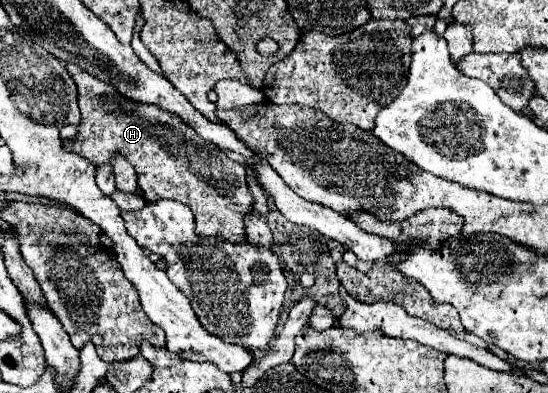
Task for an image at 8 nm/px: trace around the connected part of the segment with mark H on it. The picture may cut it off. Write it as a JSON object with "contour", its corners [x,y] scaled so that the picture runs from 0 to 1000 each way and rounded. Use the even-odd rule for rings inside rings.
{"contour":[[[122,160],[122,181],[141,216],[148,277],[148,318],[141,323],[137,354],[115,359],[115,374],[122,384],[155,399],[173,425],[203,415],[210,394],[224,394],[250,435],[254,481],[265,517],[286,517],[290,506],[316,506],[338,517],[356,547],[356,593],[363,603],[414,608],[414,618],[443,618],[443,608],[451,608],[451,593],[443,588],[443,537],[458,537],[462,501],[447,461],[447,430],[436,425],[436,415],[414,405],[414,394],[407,394],[407,384],[400,384],[392,364],[370,359],[352,333],[352,323],[341,323],[341,313],[334,313],[334,303],[327,303],[323,293],[312,293],[294,272],[279,272],[268,262],[239,262],[235,252],[224,252],[224,242],[217,242],[210,221],[159,191],[159,181],[137,170],[133,160]]]}

